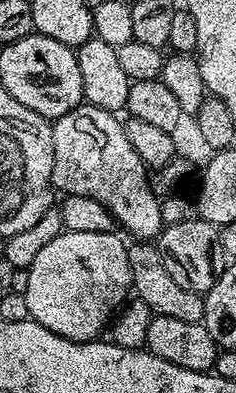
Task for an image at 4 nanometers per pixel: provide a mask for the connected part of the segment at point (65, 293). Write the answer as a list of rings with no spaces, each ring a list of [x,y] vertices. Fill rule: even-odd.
[[[64,230],[51,239],[28,267],[24,297],[30,318],[73,342],[96,340],[132,290],[128,246],[117,236],[116,232]]]

